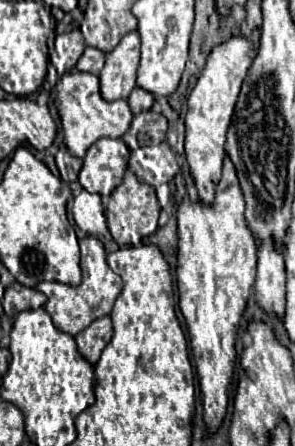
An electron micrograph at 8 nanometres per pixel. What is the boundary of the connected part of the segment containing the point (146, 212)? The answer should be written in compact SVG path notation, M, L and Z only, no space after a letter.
M126 170L124 182L110 196L102 197L102 202L108 230L119 246L126 246L126 244L134 246L134 243L139 242L140 239L156 232L158 214L160 214L160 204L158 204L156 192L148 184L138 182L130 170Z

